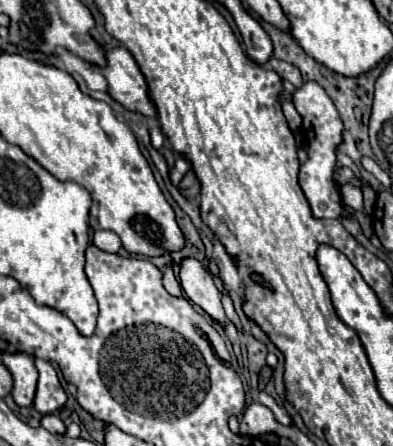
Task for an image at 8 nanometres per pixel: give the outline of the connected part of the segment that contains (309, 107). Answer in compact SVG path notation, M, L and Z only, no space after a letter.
M305 82L299 90L295 90L293 106L303 118L303 124L305 124L303 130L307 136L307 162L301 164L301 170L299 170L301 190L307 196L315 218L339 218L343 204L341 204L341 192L333 174L337 166L337 148L343 142L343 120L335 104L331 102L331 98L325 94L325 90L317 82Z

